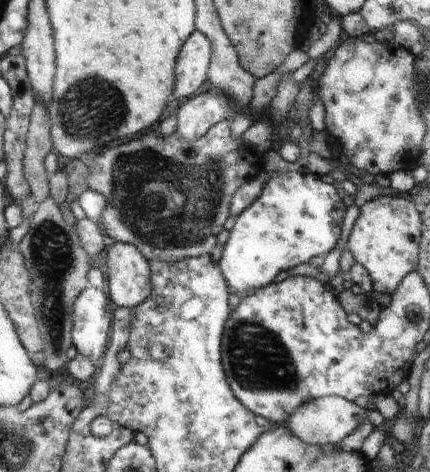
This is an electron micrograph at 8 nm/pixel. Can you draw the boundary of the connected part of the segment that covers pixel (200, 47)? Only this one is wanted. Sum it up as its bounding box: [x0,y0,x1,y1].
[178,32,213,99]

